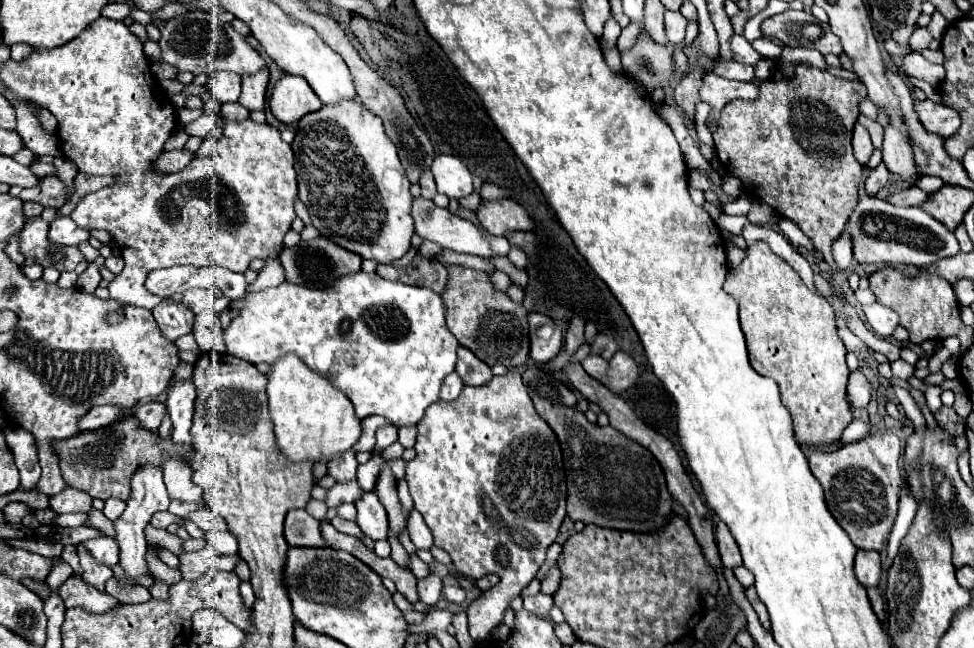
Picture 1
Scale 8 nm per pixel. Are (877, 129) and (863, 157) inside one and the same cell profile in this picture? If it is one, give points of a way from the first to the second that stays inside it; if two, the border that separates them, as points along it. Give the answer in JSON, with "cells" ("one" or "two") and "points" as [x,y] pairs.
{"cells":"two","points":[[858,121],[859,124],[862,124],[869,130],[874,149]]}

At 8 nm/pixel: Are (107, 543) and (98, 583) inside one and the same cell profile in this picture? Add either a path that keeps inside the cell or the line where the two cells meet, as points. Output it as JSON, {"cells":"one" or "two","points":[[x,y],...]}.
{"cells":"two","points":[[80,545],[83,545],[84,549],[87,549],[87,552],[94,558],[94,561],[98,563],[98,565],[105,565],[111,568]]}

